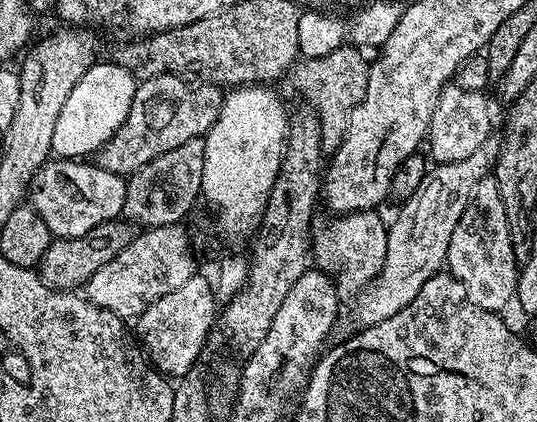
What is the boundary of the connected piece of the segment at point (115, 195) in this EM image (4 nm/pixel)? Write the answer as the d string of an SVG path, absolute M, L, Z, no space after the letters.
M48 159L31 181L29 204L41 215L41 219L45 219L45 227L49 227L52 238L76 237L85 235L85 231L93 231L93 227L101 223L116 220L123 212L126 191L126 180L113 171L105 171L100 165L83 159Z

